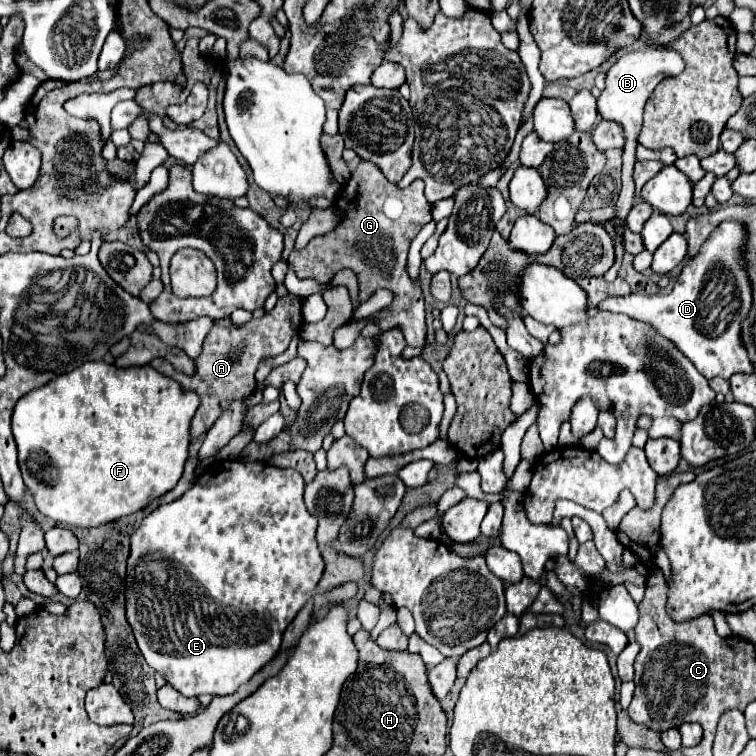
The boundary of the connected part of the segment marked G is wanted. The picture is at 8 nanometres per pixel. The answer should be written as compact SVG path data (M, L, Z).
M361 160L349 182L343 184L335 206L341 212L341 222L323 236L315 236L303 250L293 250L289 262L293 264L297 278L313 278L321 284L329 284L333 276L349 268L359 280L359 302L363 304L375 290L393 290L393 302L373 316L373 322L387 330L399 328L409 346L423 348L427 344L425 328L425 304L419 280L411 280L407 274L407 250L417 232L431 222L431 204L423 194L423 182L415 180L405 190L387 182L375 164Z

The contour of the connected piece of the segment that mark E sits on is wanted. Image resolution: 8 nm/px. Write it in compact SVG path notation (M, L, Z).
M227 460L217 462L213 468L205 470L197 482L175 502L155 508L143 518L139 528L131 534L131 552L127 560L127 578L125 578L125 614L131 630L135 634L137 646L145 662L159 672L167 684L171 684L183 696L223 696L233 694L241 684L245 684L255 672L259 672L267 662L271 662L281 646L281 636L305 602L313 596L313 590L323 574L325 562L317 548L315 530L317 520L307 512L303 504L303 476L293 468L277 468L269 462L241 462Z

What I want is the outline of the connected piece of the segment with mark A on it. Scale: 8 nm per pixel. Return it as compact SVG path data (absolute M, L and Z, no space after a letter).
M287 294L285 298L277 300L277 304L271 312L265 312L265 316L261 316L257 320L249 320L243 326L235 326L231 322L231 318L215 320L209 336L203 340L201 354L193 360L195 362L193 376L177 372L167 360L161 360L161 358L151 362L151 366L155 370L159 370L161 374L171 376L183 388L199 394L201 406L191 422L191 438L199 438L201 434L205 434L215 424L215 420L221 416L221 412L227 408L227 404L231 404L233 400L243 400L243 398L251 396L251 392L255 392L255 384L257 384L255 368L257 368L259 360L265 356L283 352L287 348L287 344L291 342L291 338L299 332L301 324L303 324L301 298L295 294Z

